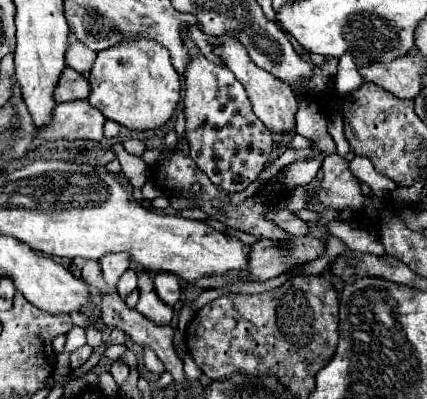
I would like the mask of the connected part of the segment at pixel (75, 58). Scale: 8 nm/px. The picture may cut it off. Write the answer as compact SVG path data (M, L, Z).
M73 42L73 44L69 46L65 58L67 58L67 64L69 64L71 68L75 68L75 70L81 72L81 74L87 74L87 72L91 70L97 54L95 54L93 50L89 50L85 44Z

